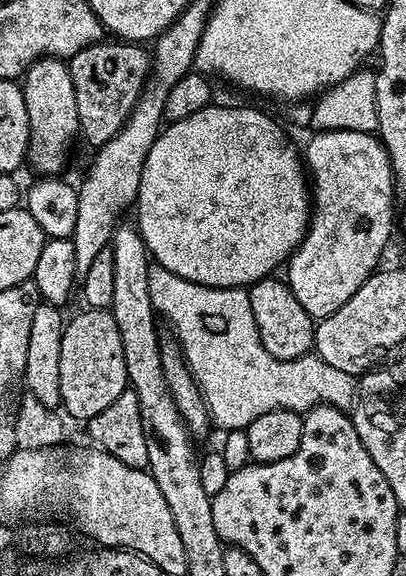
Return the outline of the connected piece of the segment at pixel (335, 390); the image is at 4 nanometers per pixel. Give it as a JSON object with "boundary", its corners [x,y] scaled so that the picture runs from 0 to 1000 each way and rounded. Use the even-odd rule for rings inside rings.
{"boundary":[[[374,458],[369,472],[369,521],[387,547],[424,564],[429,592],[453,615],[453,630],[468,639],[478,660],[493,670],[502,700],[512,703],[512,722],[525,741],[544,740],[544,748],[599,747],[635,722],[677,712],[722,712],[736,719],[768,712],[783,703],[820,705],[855,714],[874,700],[882,663],[867,649],[813,639],[803,625],[761,611],[724,625],[685,625],[645,604],[635,583],[635,563],[626,563],[626,542],[616,542],[616,514],[608,502],[527,500],[448,486],[409,465]]]}

